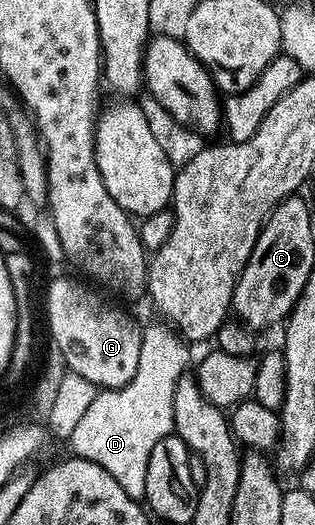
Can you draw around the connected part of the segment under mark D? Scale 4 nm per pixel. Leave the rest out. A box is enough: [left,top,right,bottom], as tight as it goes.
[69,323,191,501]

